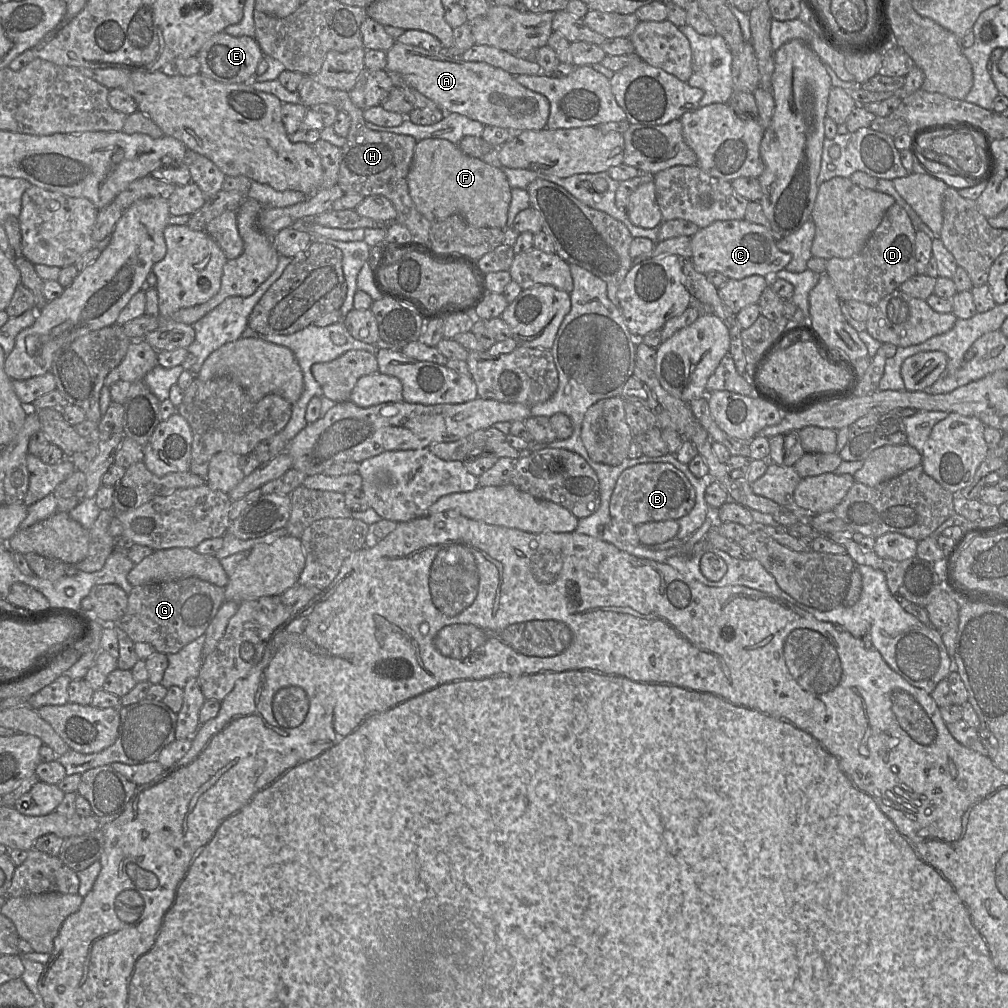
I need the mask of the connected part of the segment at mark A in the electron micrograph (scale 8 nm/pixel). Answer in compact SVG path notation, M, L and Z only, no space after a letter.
M396 41L386 52L385 70L399 76L404 83L434 101L446 113L462 114L485 126L505 128L511 132L547 128L550 114L548 99L522 86L510 73L485 62L466 62L448 55L448 49L432 53L419 46Z

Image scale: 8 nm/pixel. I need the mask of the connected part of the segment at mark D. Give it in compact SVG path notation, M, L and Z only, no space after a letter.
M894 203L888 208L881 223L858 254L847 259L830 258L825 260L826 273L832 281L841 301L857 300L872 306L894 290L899 289L903 282L916 275L915 237L916 229L907 212L900 205Z

